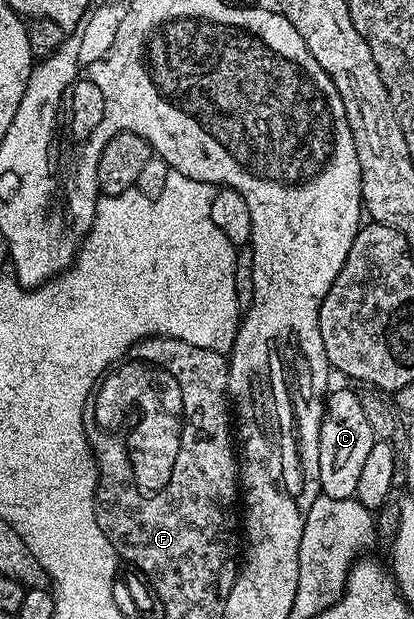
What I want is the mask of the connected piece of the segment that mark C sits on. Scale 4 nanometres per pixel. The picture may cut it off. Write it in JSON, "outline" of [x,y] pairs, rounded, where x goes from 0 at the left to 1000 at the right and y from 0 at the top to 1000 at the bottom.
{"outline":[[[819,627],[787,641],[771,703],[771,792],[795,805],[850,805],[891,727],[911,714],[855,632]]]}

